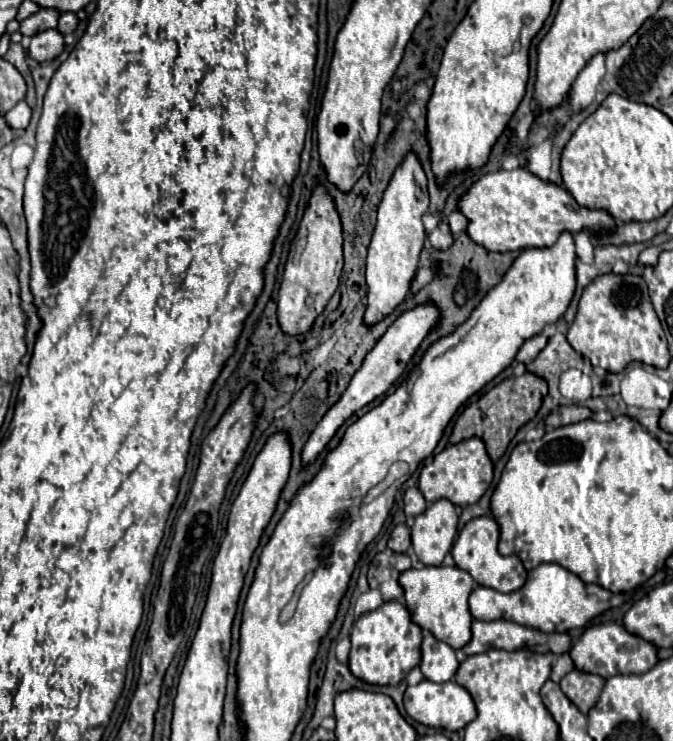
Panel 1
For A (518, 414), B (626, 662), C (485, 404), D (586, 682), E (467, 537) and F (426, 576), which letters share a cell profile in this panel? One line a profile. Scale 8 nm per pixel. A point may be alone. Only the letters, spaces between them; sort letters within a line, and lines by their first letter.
A C
B
D
E
F

